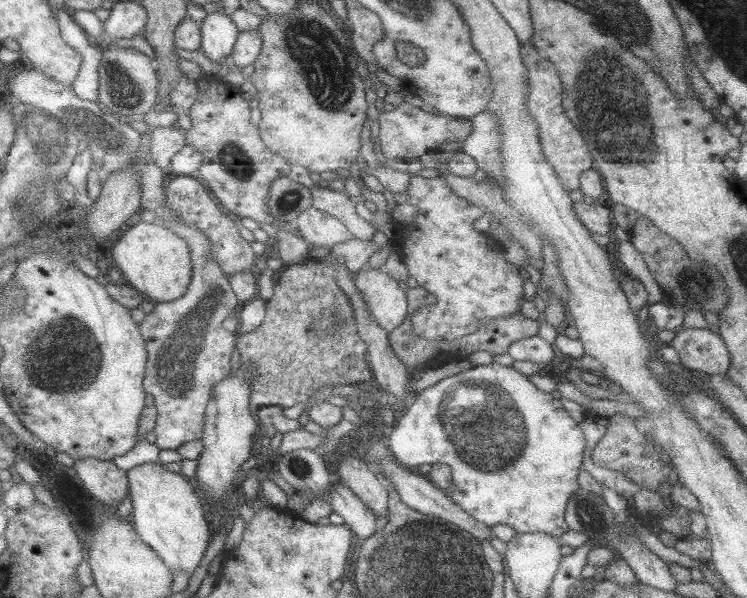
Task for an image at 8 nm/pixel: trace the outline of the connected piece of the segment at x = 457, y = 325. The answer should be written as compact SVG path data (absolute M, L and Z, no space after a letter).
M411 174L404 197L405 202L415 206L417 211L413 215L413 220L409 222L392 222L394 237L390 244L399 250L398 255L407 269L408 276L417 281L418 287L425 288L436 298L433 305L420 307L417 312L412 313L412 332L426 340L439 338L451 341L475 333L480 327L492 321L519 315L520 303L525 296L518 268L505 260L504 248L497 238L488 232L482 233L473 229L473 221L483 216L483 209L451 192L450 185L439 175L424 178L418 174Z

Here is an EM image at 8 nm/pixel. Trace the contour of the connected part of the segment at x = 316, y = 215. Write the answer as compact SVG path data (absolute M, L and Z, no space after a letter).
M314 206L299 215L296 225L301 236L315 249L320 246L331 248L355 237L342 220Z

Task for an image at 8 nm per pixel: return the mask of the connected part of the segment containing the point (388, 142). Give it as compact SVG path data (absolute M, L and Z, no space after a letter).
M408 99L379 115L381 150L387 158L393 157L410 164L411 161L422 159L428 151L436 154L443 142L459 142L471 132L469 119L460 119L447 115L427 113L419 107L409 105Z

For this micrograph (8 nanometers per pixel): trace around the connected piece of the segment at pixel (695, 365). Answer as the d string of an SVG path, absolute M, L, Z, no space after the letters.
M681 328L677 331L667 345L677 352L683 368L701 377L727 372L730 357L714 329Z

